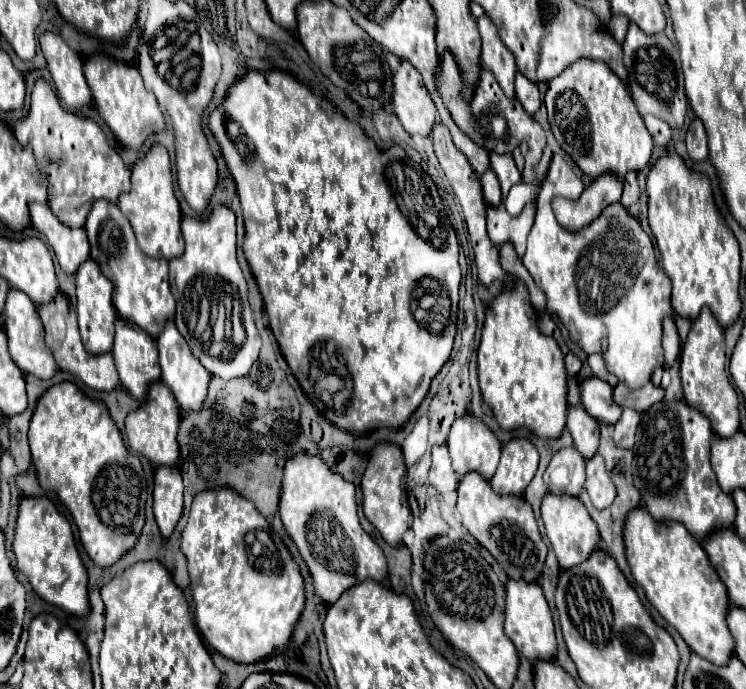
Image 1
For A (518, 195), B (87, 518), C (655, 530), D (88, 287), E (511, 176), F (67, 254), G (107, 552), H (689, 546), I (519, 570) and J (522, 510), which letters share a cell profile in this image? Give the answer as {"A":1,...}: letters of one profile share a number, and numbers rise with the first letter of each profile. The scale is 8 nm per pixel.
{"A":1,"B":2,"C":3,"D":4,"E":5,"F":6,"G":2,"H":3,"I":7,"J":7}

